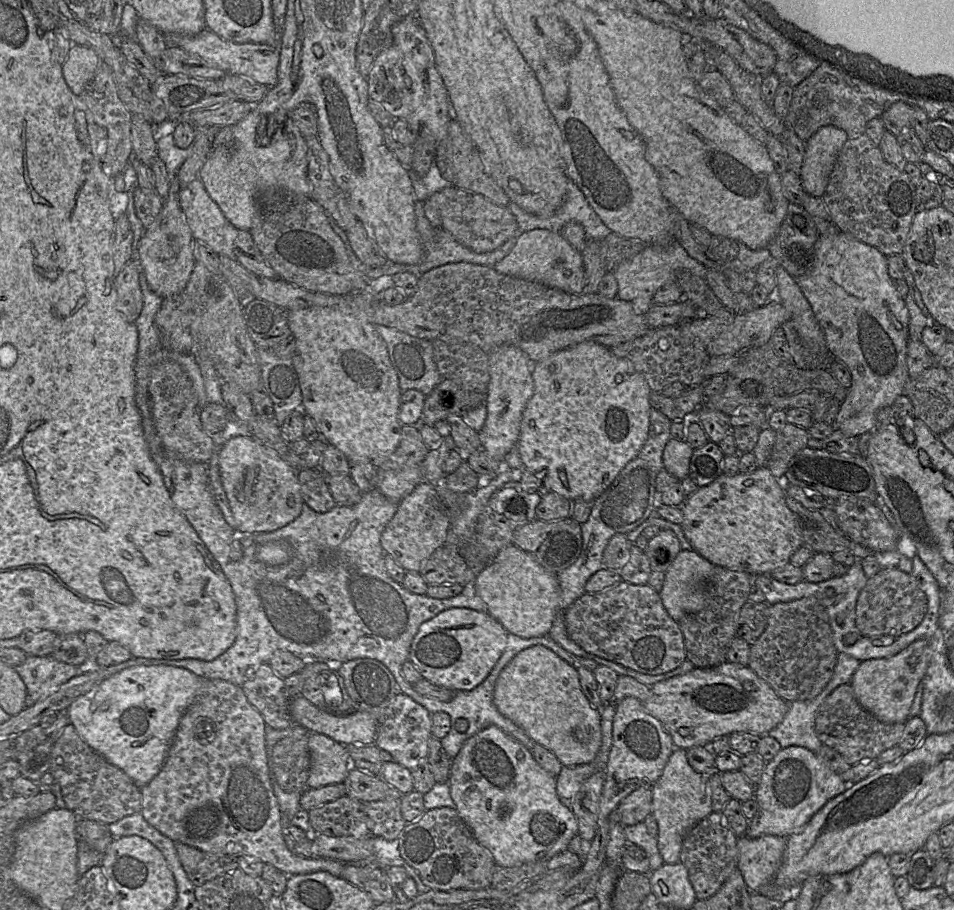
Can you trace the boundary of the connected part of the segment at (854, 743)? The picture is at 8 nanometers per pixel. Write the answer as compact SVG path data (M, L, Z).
M851 684L838 686L820 705L815 716L815 731L821 742L836 751L851 765L877 760L882 752L897 746L905 723L885 724L876 719L858 702Z

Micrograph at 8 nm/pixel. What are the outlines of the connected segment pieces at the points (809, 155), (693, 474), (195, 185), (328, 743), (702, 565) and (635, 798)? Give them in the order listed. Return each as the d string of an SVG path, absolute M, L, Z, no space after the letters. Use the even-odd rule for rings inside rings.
M828 125L818 129L805 142L806 152L799 176L809 195L823 196L837 157L847 140L845 131Z
M709 441L693 451L688 476L698 487L709 485L723 474L724 457L719 445Z
M195 178L179 193L180 206L194 239L208 245L219 255L234 258L238 229L212 200L200 178Z
M311 733L308 738L311 757L308 788L321 788L344 782L350 768L350 756L347 747L330 737Z
M681 550L665 572L665 580L659 595L668 614L677 623L686 615L697 613L706 606L707 583L713 574L714 567L694 550Z
M640 787L624 797L616 807L622 826L631 826L644 822L652 814L652 787Z

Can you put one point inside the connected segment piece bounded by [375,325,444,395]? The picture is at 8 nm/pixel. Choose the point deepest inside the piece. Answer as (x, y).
(412, 358)

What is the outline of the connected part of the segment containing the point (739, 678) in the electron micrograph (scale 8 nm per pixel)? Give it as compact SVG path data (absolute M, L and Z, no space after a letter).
M724 662L711 668L695 667L686 674L657 682L650 689L650 697L643 702L645 710L661 722L671 735L673 743L682 749L706 746L716 737L731 735L734 732L768 735L769 731L782 722L789 710L789 703L751 668L731 662Z

